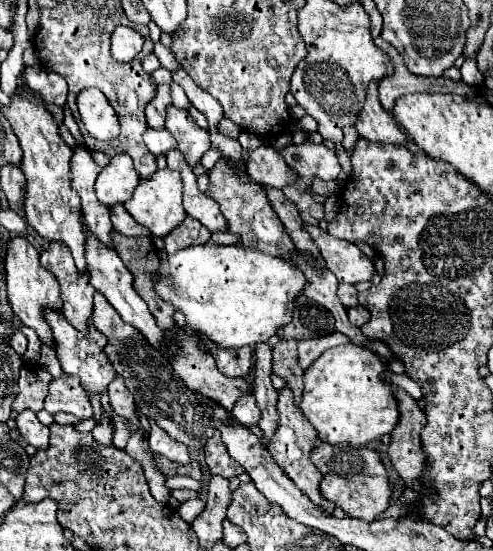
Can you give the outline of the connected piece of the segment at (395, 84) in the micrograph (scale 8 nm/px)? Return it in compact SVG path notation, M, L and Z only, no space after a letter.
M382 38L374 40L390 58L394 64L394 76L390 76L388 80L382 80L378 84L378 92L380 92L380 102L384 104L386 112L392 112L396 98L410 94L410 92L444 92L444 94L462 94L468 96L472 92L472 88L468 84L464 84L462 80L454 82L448 78L424 78L424 76L416 76L412 74L406 64L404 64L403 57L400 52L394 52L394 48L384 42Z

